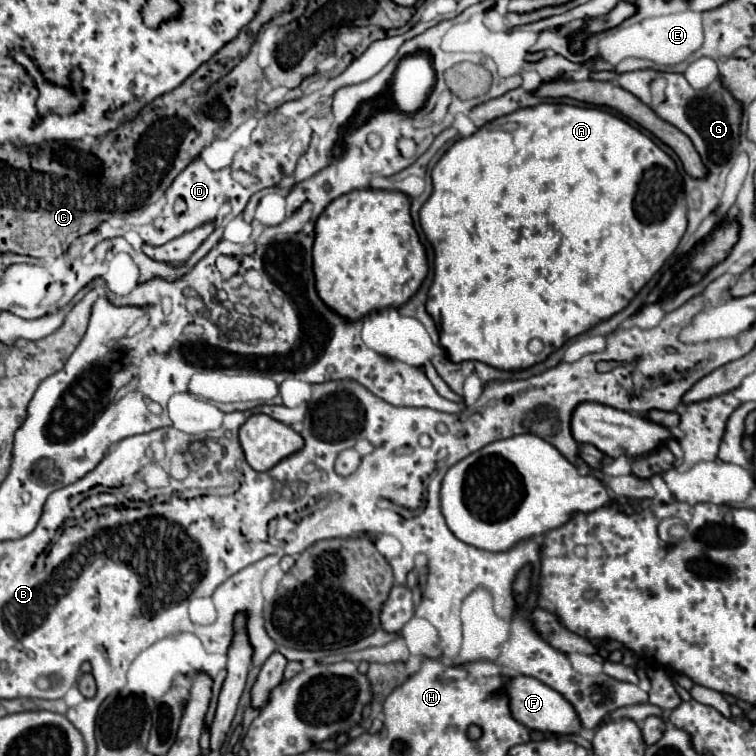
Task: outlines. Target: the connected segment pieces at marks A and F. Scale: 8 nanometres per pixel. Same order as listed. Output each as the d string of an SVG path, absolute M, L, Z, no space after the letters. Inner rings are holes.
M539 103L537 107L519 109L511 115L499 117L483 125L467 139L459 139L433 167L433 193L419 211L421 229L435 251L433 285L427 297L427 313L439 329L439 345L447 351L453 363L481 361L503 371L521 371L545 361L565 341L593 329L615 313L623 311L643 285L663 267L663 263L677 249L687 227L687 205L683 193L683 179L673 159L661 151L651 137L641 133L627 121L595 107L575 107L565 103ZM531 339L543 341L543 351L533 355L527 345Z
M527 675L511 677L507 683L507 691L511 697L509 707L513 717L519 723L523 723L527 729L535 729L543 733L547 731L555 735L577 735L581 731L581 723L579 723L579 715L575 715L575 707L571 707L571 703L567 703L567 699L559 695L559 691L551 691L551 687L539 683L539 679L531 679Z

